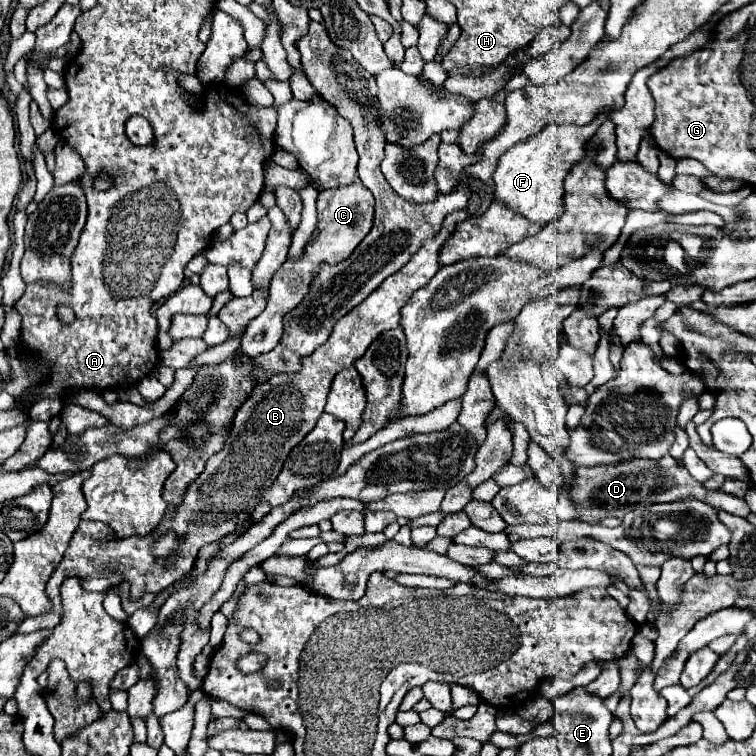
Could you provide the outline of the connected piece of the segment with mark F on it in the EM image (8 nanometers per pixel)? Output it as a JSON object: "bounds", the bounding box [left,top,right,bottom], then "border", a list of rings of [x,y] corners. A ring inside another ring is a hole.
{"bounds":[492,117,606,225],"border":[[[598,117],[590,125],[548,125],[538,135],[530,137],[524,143],[514,145],[508,149],[492,175],[494,181],[494,199],[512,209],[514,213],[520,213],[530,223],[546,225],[554,221],[564,207],[564,177],[568,175],[568,169],[576,165],[576,161],[584,159],[584,145],[596,133],[598,125],[606,117]]]}

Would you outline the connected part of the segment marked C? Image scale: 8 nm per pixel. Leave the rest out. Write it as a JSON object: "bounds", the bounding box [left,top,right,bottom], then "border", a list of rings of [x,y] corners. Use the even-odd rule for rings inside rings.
{"bounds":[240,183,374,355],"border":[[[352,183],[352,185],[336,187],[336,189],[324,189],[318,193],[316,229],[314,229],[302,257],[287,258],[282,267],[274,274],[268,288],[266,309],[248,323],[248,329],[242,335],[242,347],[240,347],[242,353],[260,355],[264,351],[270,351],[278,343],[278,339],[272,339],[272,337],[282,337],[284,315],[288,315],[292,309],[296,309],[298,303],[304,299],[304,295],[308,293],[310,285],[320,269],[320,263],[336,265],[336,263],[348,259],[354,253],[354,249],[360,245],[360,241],[370,233],[372,217],[374,217],[374,199],[372,199],[372,193],[362,183]]]}

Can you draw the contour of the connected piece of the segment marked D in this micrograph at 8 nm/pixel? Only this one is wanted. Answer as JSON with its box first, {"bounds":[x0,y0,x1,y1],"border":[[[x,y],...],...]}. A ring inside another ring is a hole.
{"bounds":[572,453,750,523],"border":[[[666,453],[660,461],[640,461],[638,457],[632,461],[616,461],[616,465],[596,465],[596,467],[578,467],[576,481],[572,485],[572,497],[576,509],[580,511],[580,521],[598,523],[602,517],[624,517],[636,505],[648,503],[672,503],[684,499],[698,499],[716,509],[724,509],[732,515],[746,517],[750,513],[746,501],[742,497],[724,493],[724,491],[708,491],[702,483],[694,481],[694,477],[670,455]]]}

